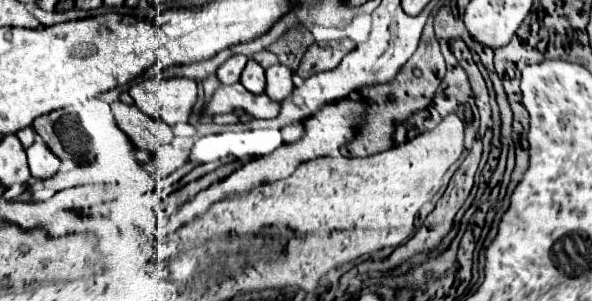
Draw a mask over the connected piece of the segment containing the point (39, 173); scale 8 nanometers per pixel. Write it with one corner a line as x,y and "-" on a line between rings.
36,137
36,141
26,149
28,153
28,165
30,165
30,173
34,179
48,179
52,177
58,167
60,167
60,159
50,151
50,147
42,141
42,137

